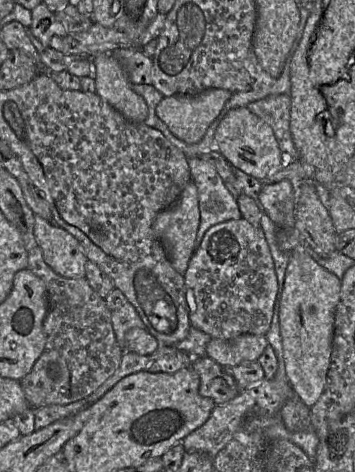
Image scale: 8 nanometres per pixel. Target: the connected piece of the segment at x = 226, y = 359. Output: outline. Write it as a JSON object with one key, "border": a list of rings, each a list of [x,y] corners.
{"border":[[[243,334],[231,340],[211,338],[206,346],[206,356],[223,367],[233,367],[246,361],[257,361],[267,345],[264,335]]]}

